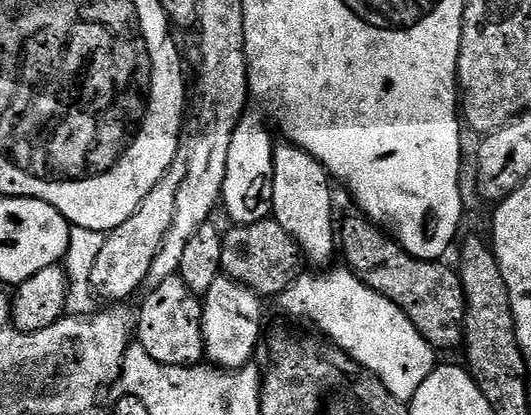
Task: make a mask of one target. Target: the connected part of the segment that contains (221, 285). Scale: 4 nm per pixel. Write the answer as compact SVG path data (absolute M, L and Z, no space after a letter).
M222 274L215 278L211 290L203 297L201 321L205 339L205 360L222 370L244 368L254 359L257 343L261 340L262 297L247 286Z

